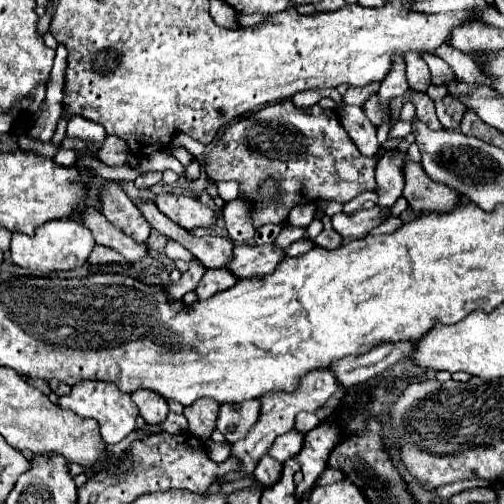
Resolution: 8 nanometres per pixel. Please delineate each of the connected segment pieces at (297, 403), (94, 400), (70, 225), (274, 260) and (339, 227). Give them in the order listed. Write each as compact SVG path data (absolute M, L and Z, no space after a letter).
M323 368L323 370L315 370L315 372L309 372L307 376L303 376L299 388L295 392L271 392L267 396L261 398L261 416L255 424L255 428L251 428L251 432L247 434L247 440L239 440L233 444L233 450L231 454L237 456L241 462L243 462L243 468L245 472L253 472L253 468L257 466L259 458L263 454L269 452L269 448L273 448L273 442L277 436L289 432L293 426L295 426L295 418L299 412L315 412L319 410L327 400L329 396L339 388L339 380L335 380L335 372L331 372L329 368Z
M91 380L75 384L69 396L59 398L59 406L73 410L81 418L95 418L101 426L101 436L107 444L117 444L127 434L131 434L135 430L135 420L137 420L137 414L139 414L137 408L135 408L135 402L131 400L131 394L121 392L115 384L91 382Z
M51 220L35 230L35 236L27 236L21 232L13 234L11 240L11 260L17 266L31 268L33 272L41 272L43 276L59 270L73 270L83 266L89 260L89 254L95 248L95 240L91 230L77 220Z
M235 244L235 254L233 254L233 260L227 268L237 278L267 276L275 270L275 266L283 258L285 258L285 250L275 246L275 244L265 244L265 246Z
M375 204L369 210L359 210L353 216L347 214L335 214L331 216L331 226L343 236L343 238L363 238L367 236L375 226L385 222L385 218L391 216L391 208L383 208Z

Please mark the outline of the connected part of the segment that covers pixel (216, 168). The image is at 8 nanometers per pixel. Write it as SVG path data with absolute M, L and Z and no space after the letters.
M291 100L265 106L227 126L205 158L209 178L239 180L241 194L255 200L259 198L257 186L267 176L275 176L281 182L283 198L279 202L259 200L259 208L253 214L255 228L263 224L281 224L289 210L299 204L299 194L307 202L321 198L345 204L361 192L375 190L375 164L377 156L369 158L359 152L333 110L323 110L317 104L297 108Z

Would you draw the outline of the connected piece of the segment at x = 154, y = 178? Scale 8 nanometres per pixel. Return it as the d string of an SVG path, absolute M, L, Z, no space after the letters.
M145 172L145 174L137 176L135 186L137 186L137 188L151 188L151 186L159 184L161 180L163 180L163 174L161 174L161 172Z

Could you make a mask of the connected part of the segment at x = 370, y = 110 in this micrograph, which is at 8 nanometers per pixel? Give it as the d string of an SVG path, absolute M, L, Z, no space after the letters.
M371 96L363 108L365 108L365 114L367 114L367 118L369 118L369 120L371 120L375 126L379 126L379 124L383 122L383 112L379 110L377 96Z

